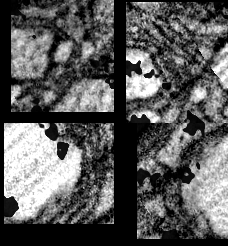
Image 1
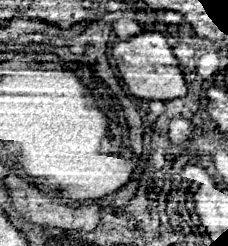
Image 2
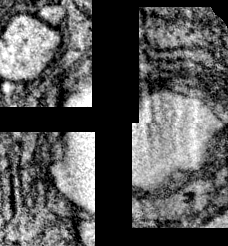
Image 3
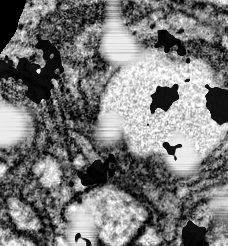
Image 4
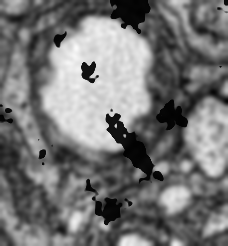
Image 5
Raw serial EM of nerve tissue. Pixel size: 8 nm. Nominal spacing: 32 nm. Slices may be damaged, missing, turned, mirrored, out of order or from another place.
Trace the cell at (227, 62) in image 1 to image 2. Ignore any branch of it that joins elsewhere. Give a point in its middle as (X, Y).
(149, 70)

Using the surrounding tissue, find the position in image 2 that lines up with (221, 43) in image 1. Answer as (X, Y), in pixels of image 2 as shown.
(139, 98)

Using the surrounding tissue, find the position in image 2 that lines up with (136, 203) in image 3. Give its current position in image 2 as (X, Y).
(78, 214)

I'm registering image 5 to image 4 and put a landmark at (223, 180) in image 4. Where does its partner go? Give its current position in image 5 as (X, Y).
(165, 21)

